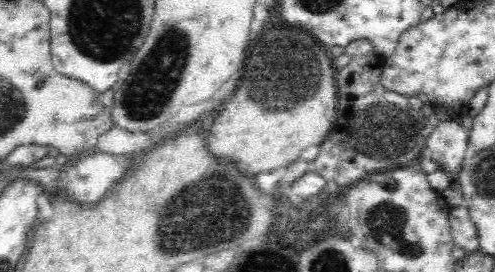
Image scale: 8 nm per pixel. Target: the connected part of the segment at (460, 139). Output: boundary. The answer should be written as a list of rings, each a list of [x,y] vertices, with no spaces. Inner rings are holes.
[[[459,121],[440,122],[434,132],[424,141],[426,153],[453,178],[459,171],[459,163],[465,155],[470,131],[465,130]]]

